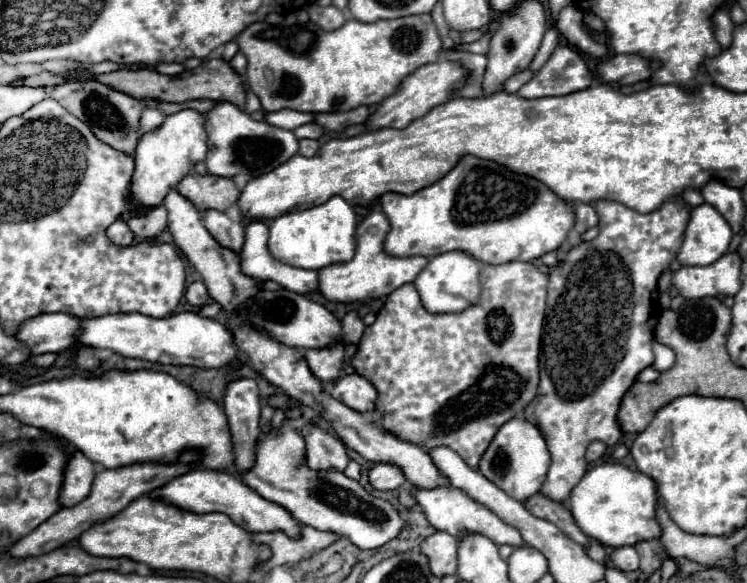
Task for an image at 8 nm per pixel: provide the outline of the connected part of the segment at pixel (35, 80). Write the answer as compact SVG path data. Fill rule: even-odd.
M41 72L41 74L37 74L37 76L29 76L29 78L25 78L25 80L21 80L21 82L13 82L15 86L17 84L29 84L29 86L53 86L53 84L61 84L63 80L61 80L61 76L57 76L57 74L49 74L49 72Z

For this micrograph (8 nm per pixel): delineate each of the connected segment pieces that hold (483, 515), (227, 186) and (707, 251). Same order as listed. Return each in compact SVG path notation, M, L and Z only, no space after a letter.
M405 484L409 490L415 492L417 504L423 508L423 512L427 514L427 520L443 532L449 532L457 538L461 538L463 534L471 534L471 532L479 532L483 536L487 536L489 540L493 540L495 544L509 544L509 546L523 546L523 538L521 534L505 524L503 520L499 520L493 512L489 512L489 508L485 508L483 504L477 504L473 498L469 498L465 492L457 490L457 488L435 488L435 490L417 490L411 488L409 484Z
M189 174L177 184L177 192L185 196L199 212L219 210L225 212L239 200L239 190L233 180L217 176Z
M699 204L691 210L677 260L689 266L713 264L727 254L731 236L729 222L713 206Z

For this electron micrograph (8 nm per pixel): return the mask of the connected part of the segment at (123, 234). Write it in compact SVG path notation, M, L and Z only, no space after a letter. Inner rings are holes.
M119 218L117 222L113 222L113 224L107 228L107 238L109 238L115 246L123 246L123 248L131 246L133 240L135 240L133 232L129 232L129 226L123 222L123 218Z

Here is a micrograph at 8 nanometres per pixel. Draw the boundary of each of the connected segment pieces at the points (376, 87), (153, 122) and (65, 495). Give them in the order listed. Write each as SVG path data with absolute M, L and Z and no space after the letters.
M429 14L405 16L395 20L379 20L365 24L359 20L349 20L333 32L317 30L315 24L299 26L271 26L267 22L257 22L245 28L235 42L247 58L247 82L251 90L261 100L265 112L275 112L291 108L297 112L347 112L357 106L373 106L383 98L393 94L401 80L409 76L423 64L439 60L441 36Z
M145 108L141 118L139 118L139 126L137 126L137 132L139 132L139 138L145 136L147 132L155 132L165 120L165 114L155 110L155 108Z
M75 450L67 464L67 470L65 470L65 482L63 482L61 496L59 496L61 504L65 508L79 504L89 494L93 476L95 476L93 462L87 460L79 450Z

